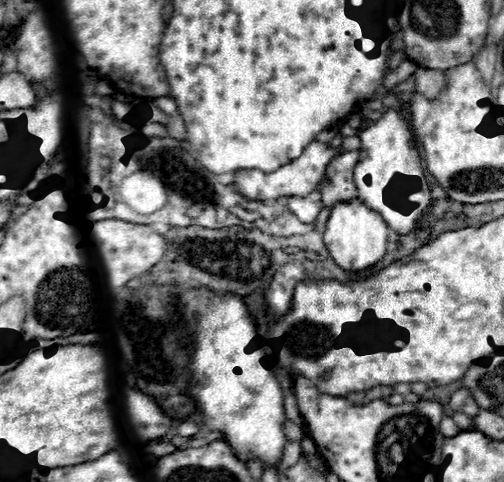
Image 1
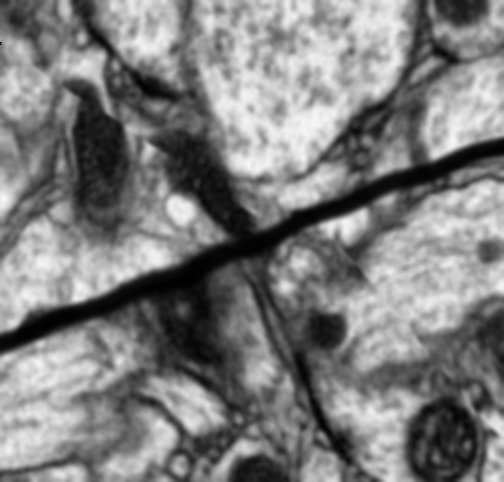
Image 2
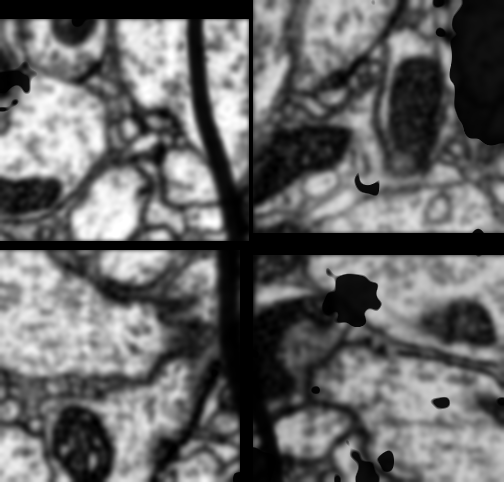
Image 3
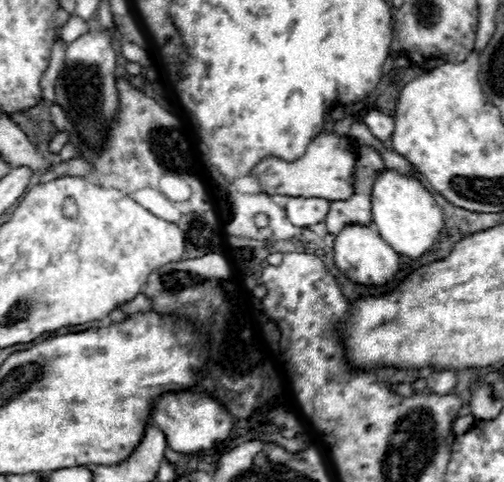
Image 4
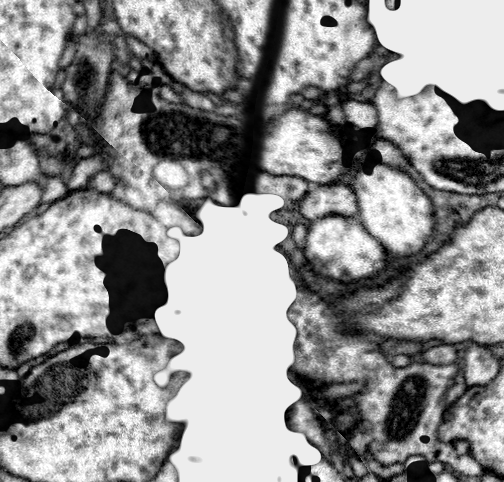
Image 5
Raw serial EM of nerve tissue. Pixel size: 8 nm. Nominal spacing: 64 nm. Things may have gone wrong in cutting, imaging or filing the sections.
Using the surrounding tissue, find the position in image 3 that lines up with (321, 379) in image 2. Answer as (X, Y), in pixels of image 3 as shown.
(189, 389)

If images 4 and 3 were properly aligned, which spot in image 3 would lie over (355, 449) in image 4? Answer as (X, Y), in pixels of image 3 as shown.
(128, 440)

